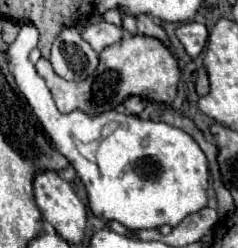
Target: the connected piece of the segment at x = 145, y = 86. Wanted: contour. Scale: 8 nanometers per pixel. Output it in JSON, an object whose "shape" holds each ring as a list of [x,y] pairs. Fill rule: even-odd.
{"shape":[[[126,35],[126,39],[122,37],[118,43],[106,47],[100,53],[100,65],[96,69],[96,75],[88,77],[86,81],[64,81],[52,71],[48,59],[40,59],[36,63],[36,71],[40,77],[44,77],[56,101],[56,107],[62,113],[72,113],[76,109],[86,113],[104,113],[108,109],[116,109],[130,95],[146,97],[158,103],[172,103],[180,79],[180,65],[174,51],[168,49],[162,41],[156,41],[156,37],[140,35]]]}

